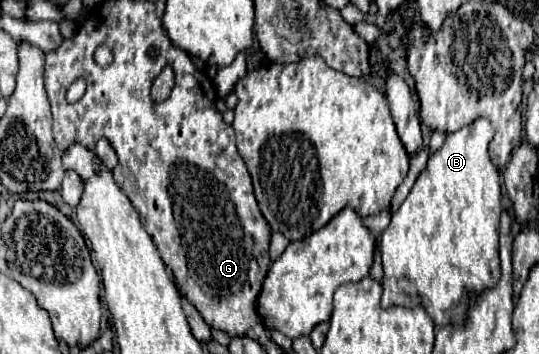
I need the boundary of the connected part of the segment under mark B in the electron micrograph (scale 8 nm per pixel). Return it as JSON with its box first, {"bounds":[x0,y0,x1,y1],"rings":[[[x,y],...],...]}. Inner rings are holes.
{"bounds":[381,118,501,326],"rings":[[[477,118],[475,122],[471,122],[469,126],[459,128],[457,132],[447,134],[445,144],[433,152],[429,156],[429,162],[425,166],[425,170],[417,176],[409,196],[405,198],[405,202],[399,206],[397,212],[393,212],[391,224],[387,226],[387,230],[381,234],[381,256],[383,256],[383,298],[381,298],[381,306],[405,306],[405,308],[413,308],[413,306],[423,306],[427,310],[427,314],[433,318],[435,326],[447,326],[447,324],[461,324],[465,320],[465,312],[469,306],[469,294],[481,292],[485,288],[493,288],[499,282],[499,216],[501,216],[501,180],[499,180],[499,172],[497,168],[491,164],[489,160],[489,152],[487,146],[493,140],[493,126],[489,124],[487,118]]]}

